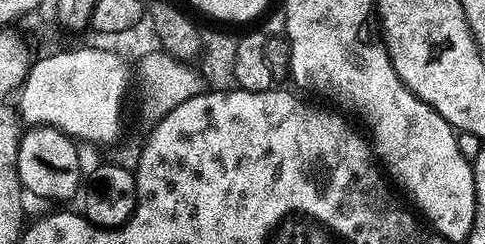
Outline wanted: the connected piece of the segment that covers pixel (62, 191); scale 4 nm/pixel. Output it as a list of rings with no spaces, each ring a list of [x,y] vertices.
[[[30,126],[21,136],[17,172],[22,188],[29,191],[37,199],[73,199],[78,198],[83,187],[83,171],[81,175],[81,155],[77,152],[78,144],[68,135],[64,135],[58,127]]]

